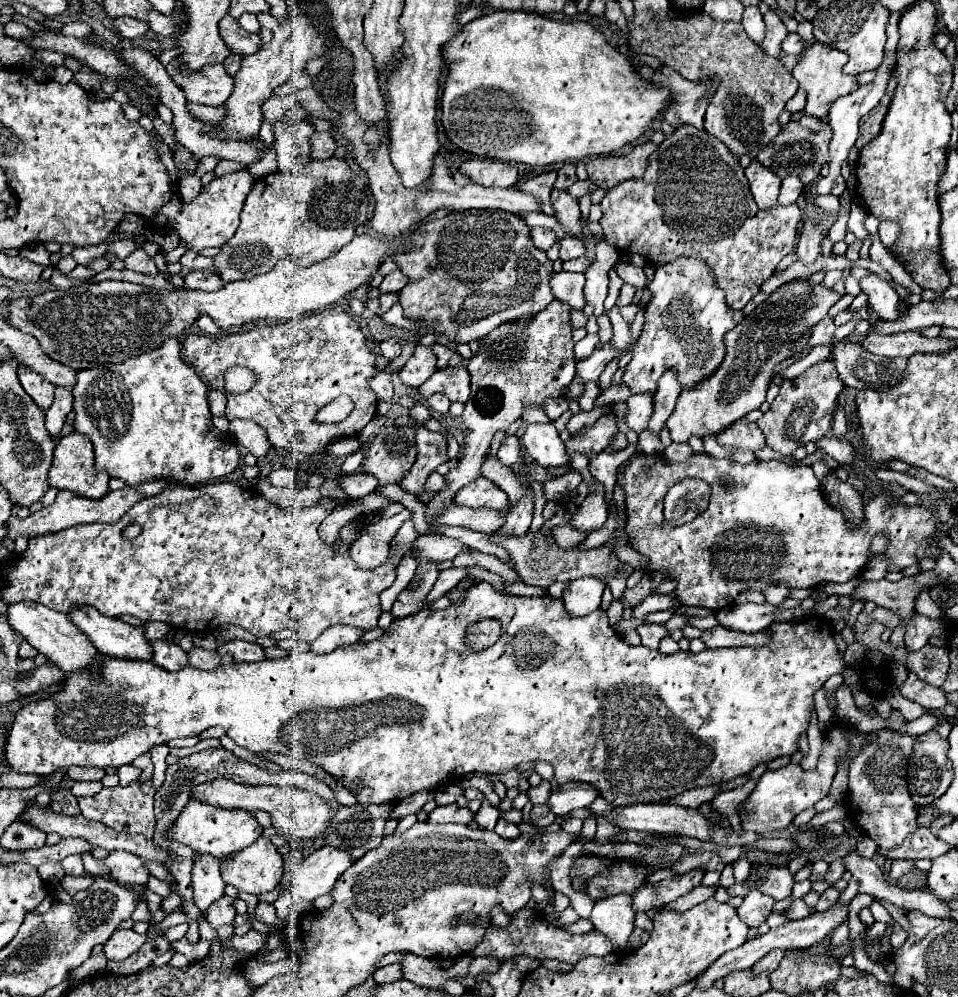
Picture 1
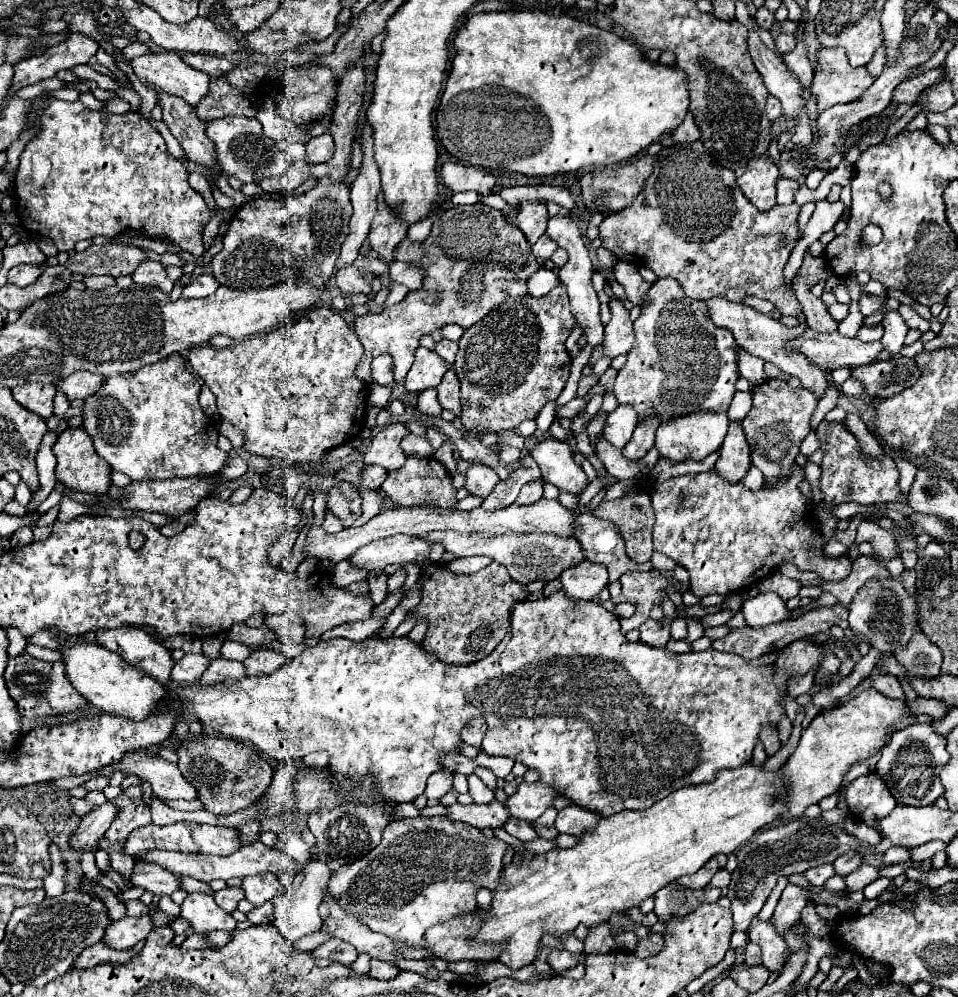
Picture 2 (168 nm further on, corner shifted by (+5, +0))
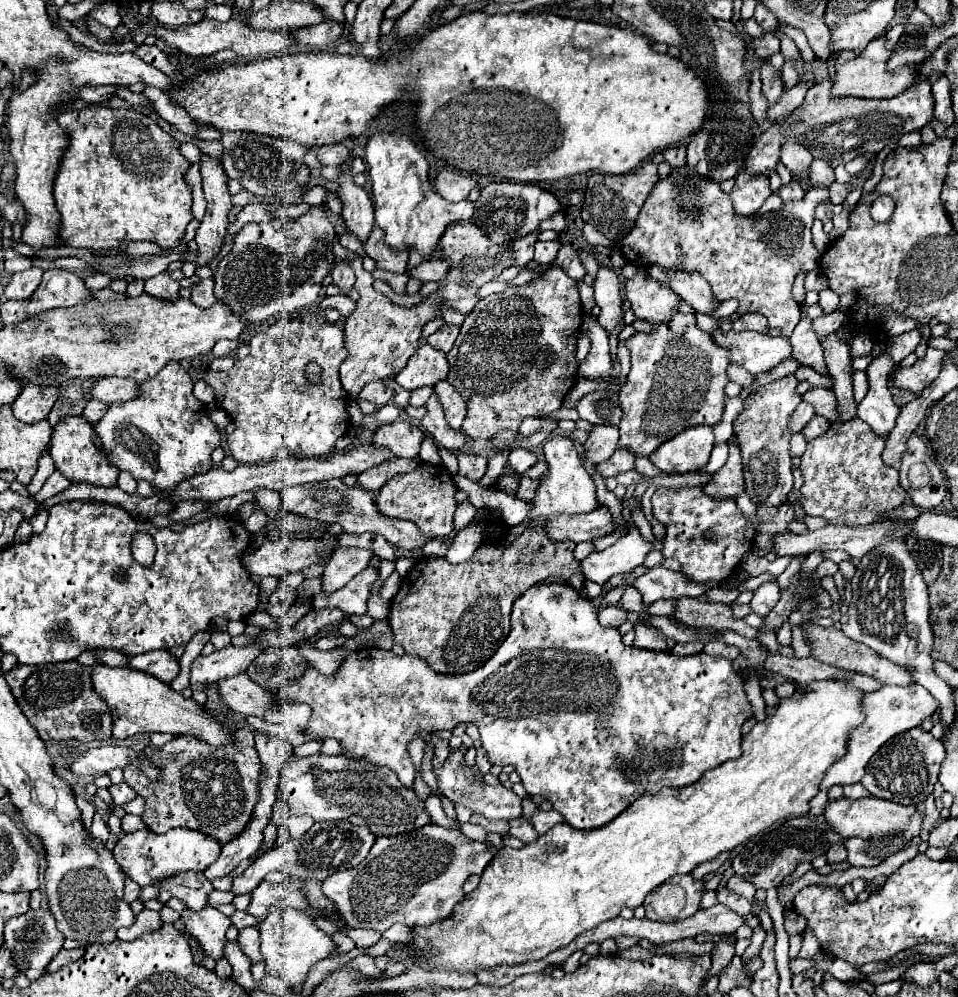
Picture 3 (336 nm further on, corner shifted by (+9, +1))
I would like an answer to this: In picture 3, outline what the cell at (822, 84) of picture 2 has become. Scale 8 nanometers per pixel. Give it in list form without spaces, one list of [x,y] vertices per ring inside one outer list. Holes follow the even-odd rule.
[[[876,38],[862,52],[840,52],[836,58],[836,82],[832,86],[834,96],[856,96],[856,98],[892,98],[902,94],[918,82],[918,66],[900,66],[890,72],[886,62],[894,50],[886,48],[886,38]]]

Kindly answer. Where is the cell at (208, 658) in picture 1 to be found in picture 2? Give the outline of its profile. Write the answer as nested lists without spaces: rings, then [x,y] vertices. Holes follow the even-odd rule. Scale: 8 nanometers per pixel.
[[[210,659],[210,667],[202,673],[202,681],[204,685],[212,685],[212,683],[220,683],[220,681],[228,681],[228,679],[242,679],[246,675],[244,665],[240,661],[228,661],[228,659]]]

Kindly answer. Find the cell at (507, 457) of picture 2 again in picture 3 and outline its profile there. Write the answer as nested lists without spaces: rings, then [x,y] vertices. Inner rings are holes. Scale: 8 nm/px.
[[[514,448],[514,450],[510,452],[508,460],[510,460],[512,470],[514,470],[514,472],[518,472],[518,474],[526,472],[528,468],[532,468],[532,466],[538,462],[536,454],[534,454],[534,452],[530,452],[530,450],[526,450],[526,448]]]

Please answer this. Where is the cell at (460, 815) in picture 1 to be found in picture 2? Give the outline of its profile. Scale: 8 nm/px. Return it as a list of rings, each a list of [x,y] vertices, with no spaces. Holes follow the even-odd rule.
[[[494,801],[490,805],[460,805],[454,803],[450,807],[446,807],[446,817],[454,819],[454,821],[462,821],[468,823],[472,827],[478,829],[498,829],[506,823],[508,815],[506,815],[506,807],[502,807],[502,803]]]

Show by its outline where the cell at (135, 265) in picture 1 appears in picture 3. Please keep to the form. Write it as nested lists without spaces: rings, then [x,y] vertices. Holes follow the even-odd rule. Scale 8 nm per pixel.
[[[162,272],[162,274],[146,280],[144,292],[154,298],[160,298],[160,300],[178,300],[180,298],[178,296],[180,284],[176,280],[172,280],[168,272]]]

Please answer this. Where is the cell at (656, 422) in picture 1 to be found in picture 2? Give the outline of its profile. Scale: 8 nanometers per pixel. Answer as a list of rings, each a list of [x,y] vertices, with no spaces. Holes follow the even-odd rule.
[[[652,415],[652,419],[646,419],[646,423],[638,423],[632,439],[624,447],[624,455],[628,459],[642,459],[646,451],[654,445],[654,435],[658,425],[660,425],[658,415]]]

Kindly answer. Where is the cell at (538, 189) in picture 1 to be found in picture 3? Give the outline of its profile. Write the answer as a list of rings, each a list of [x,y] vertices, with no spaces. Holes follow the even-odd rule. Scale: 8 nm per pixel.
[[[532,232],[526,238],[520,238],[520,240],[514,242],[514,254],[516,254],[514,256],[514,266],[526,266],[528,262],[532,262],[536,236],[538,236],[538,232]]]

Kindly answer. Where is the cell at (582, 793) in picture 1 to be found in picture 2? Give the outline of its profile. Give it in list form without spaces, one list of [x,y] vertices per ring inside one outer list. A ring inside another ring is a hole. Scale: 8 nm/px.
[[[542,781],[520,783],[518,791],[508,799],[508,809],[512,817],[536,821],[546,809],[554,805],[556,797],[560,797],[560,793],[554,791],[554,787],[546,787]]]

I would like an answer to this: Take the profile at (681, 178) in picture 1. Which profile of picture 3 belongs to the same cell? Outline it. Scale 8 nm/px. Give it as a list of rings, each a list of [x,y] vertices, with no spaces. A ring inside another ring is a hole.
[[[686,166],[672,172],[668,178],[658,180],[652,194],[648,196],[636,226],[632,232],[620,240],[620,252],[622,256],[634,264],[634,266],[650,266],[658,264],[664,268],[676,266],[684,270],[696,270],[700,272],[708,284],[712,286],[712,294],[720,300],[738,300],[738,314],[758,312],[766,316],[770,328],[782,330],[784,338],[790,338],[796,324],[800,322],[800,306],[792,300],[792,284],[794,278],[804,272],[818,268],[820,252],[816,250],[812,242],[812,222],[814,222],[814,210],[820,202],[828,202],[828,186],[812,186],[808,194],[798,202],[788,202],[780,210],[774,210],[762,218],[746,218],[738,216],[732,210],[730,196],[720,190],[720,184],[708,182],[706,178],[690,178],[686,174]]]

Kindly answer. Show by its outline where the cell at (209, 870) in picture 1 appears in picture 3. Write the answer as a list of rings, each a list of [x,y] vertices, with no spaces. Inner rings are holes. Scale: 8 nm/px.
[[[206,906],[200,912],[194,912],[190,908],[184,908],[180,920],[198,938],[198,942],[202,944],[202,950],[212,960],[224,958],[226,930],[230,928],[230,920],[222,912],[218,912],[212,906]]]

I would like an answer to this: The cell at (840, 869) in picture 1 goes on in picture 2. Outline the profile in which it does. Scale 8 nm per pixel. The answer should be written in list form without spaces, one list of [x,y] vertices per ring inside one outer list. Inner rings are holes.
[[[850,851],[850,853],[840,855],[832,865],[834,865],[836,875],[848,875],[848,873],[852,873],[860,863],[862,863],[862,855]]]

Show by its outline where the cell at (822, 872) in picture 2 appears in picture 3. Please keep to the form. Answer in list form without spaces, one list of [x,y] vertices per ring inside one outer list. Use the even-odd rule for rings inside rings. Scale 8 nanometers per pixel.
[[[844,842],[830,846],[830,850],[826,852],[826,857],[828,864],[838,864],[838,862],[844,862],[844,860],[846,860],[846,846],[844,846]]]

